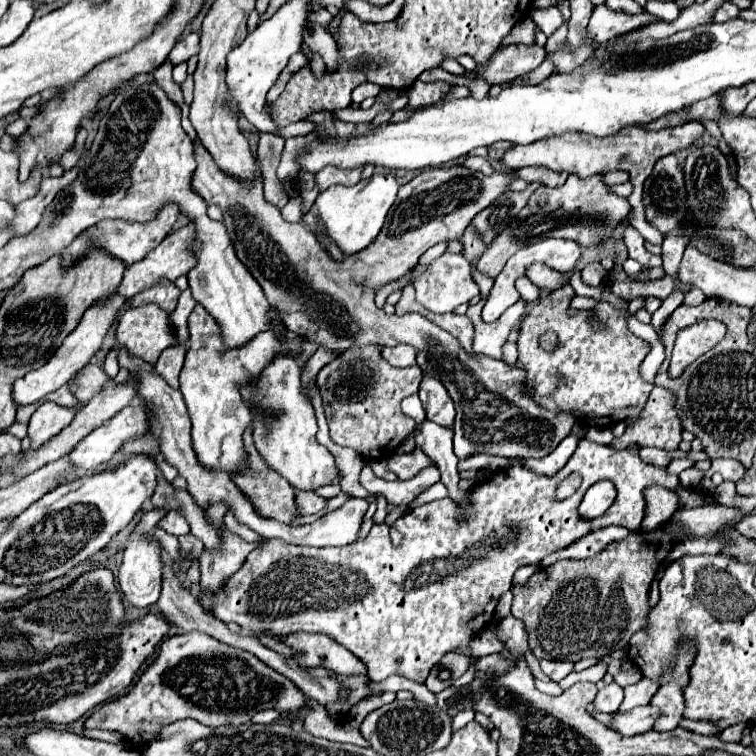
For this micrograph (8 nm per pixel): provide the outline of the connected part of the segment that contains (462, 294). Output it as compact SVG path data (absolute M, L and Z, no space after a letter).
M448 253L438 257L424 275L416 277L414 287L416 287L416 301L434 313L450 313L458 305L470 303L470 299L478 295L478 285L472 279L470 263L462 255L448 255Z

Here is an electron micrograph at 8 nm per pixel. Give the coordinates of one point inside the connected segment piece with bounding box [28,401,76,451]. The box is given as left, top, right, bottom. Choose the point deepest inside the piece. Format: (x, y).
(49, 419)

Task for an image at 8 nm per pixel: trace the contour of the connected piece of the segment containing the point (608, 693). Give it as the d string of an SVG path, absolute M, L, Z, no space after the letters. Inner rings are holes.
M610 683L598 691L594 699L594 711L598 713L614 713L622 703L622 687L618 683Z

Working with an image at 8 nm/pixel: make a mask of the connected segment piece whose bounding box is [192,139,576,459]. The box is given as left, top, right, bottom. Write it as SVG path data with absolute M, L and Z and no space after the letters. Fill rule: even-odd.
M200 139L194 143L194 157L198 167L192 177L192 189L208 205L214 203L226 211L226 221L222 223L230 233L238 259L260 283L268 303L276 307L286 329L302 333L318 347L340 351L346 351L352 345L410 343L416 349L416 363L422 371L430 377L438 377L454 399L454 453L458 459L468 459L474 453L540 459L552 453L558 441L570 433L576 417L542 409L522 389L526 369L518 369L486 355L466 353L448 331L418 313L404 317L386 315L374 305L374 295L380 287L408 273L418 257L432 245L460 239L482 209L490 207L502 193L510 191L514 179L560 187L566 183L566 173L554 173L544 167L524 167L514 173L488 177L458 165L426 169L400 187L382 233L378 233L362 253L344 257L344 261L334 261L306 225L286 221L280 209L264 199L262 181L254 181L250 189L242 189L238 181L232 181L232 177L226 177L226 173L214 165L214 159L208 155Z

